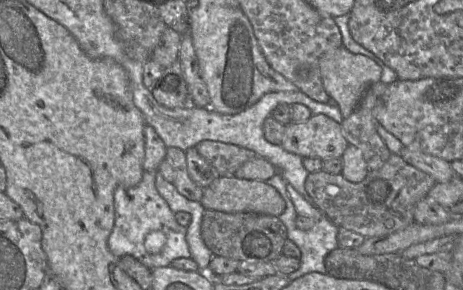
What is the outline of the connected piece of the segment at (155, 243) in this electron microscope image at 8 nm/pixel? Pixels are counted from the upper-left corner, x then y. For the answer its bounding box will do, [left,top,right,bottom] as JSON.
[108,170,191,269]

